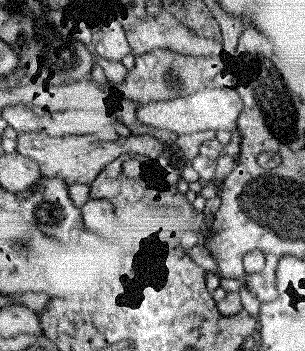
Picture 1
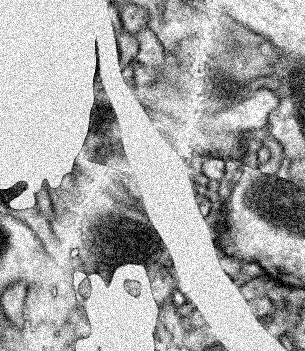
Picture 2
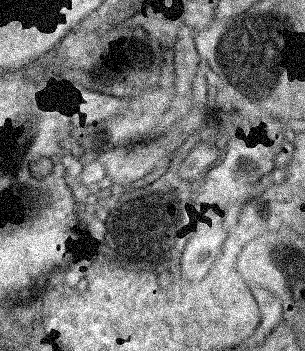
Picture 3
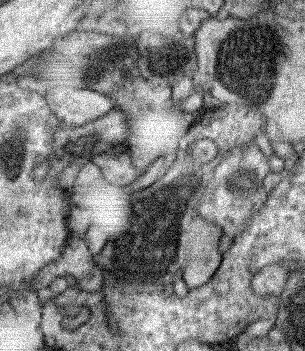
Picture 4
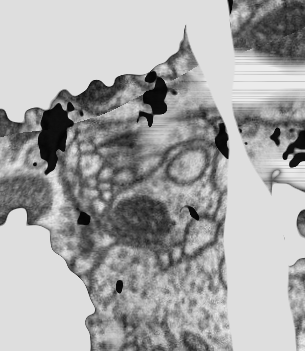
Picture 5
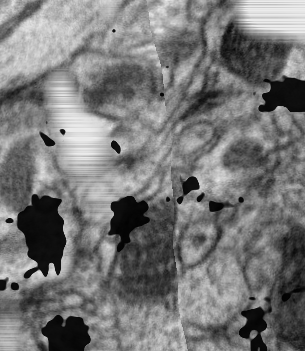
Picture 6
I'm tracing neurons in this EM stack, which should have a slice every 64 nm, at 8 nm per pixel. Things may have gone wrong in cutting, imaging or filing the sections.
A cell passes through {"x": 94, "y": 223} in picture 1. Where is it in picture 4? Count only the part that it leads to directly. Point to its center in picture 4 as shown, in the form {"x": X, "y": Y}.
{"x": 199, "y": 273}

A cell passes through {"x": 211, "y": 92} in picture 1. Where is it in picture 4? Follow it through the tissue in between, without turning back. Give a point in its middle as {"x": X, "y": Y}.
{"x": 74, "y": 107}

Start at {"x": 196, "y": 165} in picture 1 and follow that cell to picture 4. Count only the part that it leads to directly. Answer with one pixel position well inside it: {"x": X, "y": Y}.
{"x": 88, "y": 175}

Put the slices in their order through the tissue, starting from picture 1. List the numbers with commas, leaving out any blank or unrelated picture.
1, 5, 2, 3, 6, 4

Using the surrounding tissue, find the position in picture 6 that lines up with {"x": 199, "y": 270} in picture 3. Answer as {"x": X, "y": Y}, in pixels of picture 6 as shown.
{"x": 196, "y": 252}

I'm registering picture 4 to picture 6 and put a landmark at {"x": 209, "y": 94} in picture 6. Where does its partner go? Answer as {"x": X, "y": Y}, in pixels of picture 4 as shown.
{"x": 208, "y": 109}

